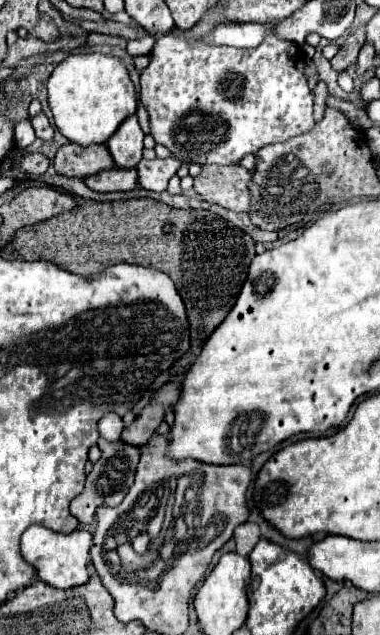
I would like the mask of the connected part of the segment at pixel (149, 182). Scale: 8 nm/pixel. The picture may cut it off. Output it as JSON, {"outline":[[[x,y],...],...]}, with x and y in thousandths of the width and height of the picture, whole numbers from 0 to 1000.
{"outline":[[[408,249],[408,252],[371,252],[361,268],[361,290],[376,299],[397,302],[429,302],[439,296],[439,287],[450,277],[466,274],[476,255],[466,249]]]}

